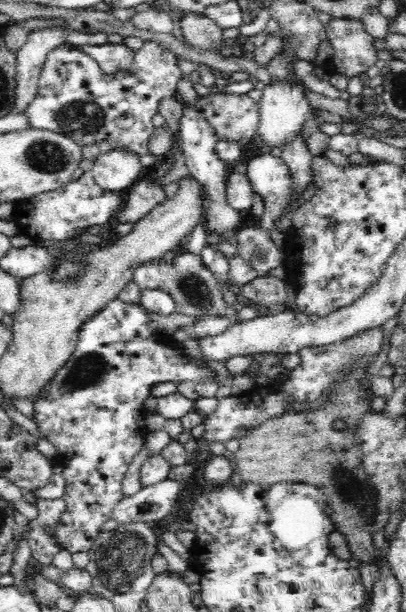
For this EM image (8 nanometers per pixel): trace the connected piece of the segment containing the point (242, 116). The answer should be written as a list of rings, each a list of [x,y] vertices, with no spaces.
[[[213,94],[198,97],[195,103],[202,119],[212,127],[219,140],[239,142],[242,148],[251,146],[260,122],[259,106],[246,95]]]

